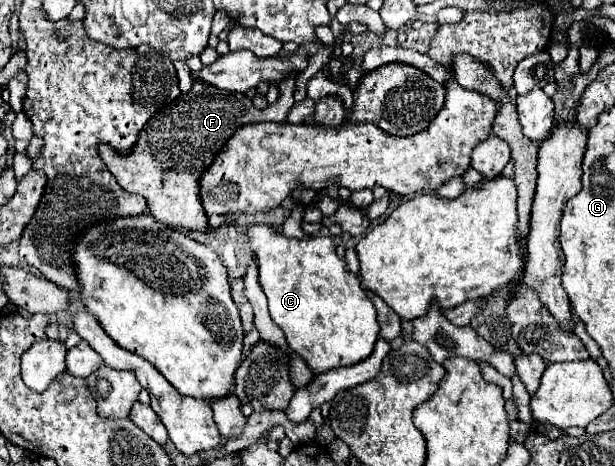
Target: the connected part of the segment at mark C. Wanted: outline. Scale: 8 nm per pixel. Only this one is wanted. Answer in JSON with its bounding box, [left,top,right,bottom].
[246,224,380,374]

